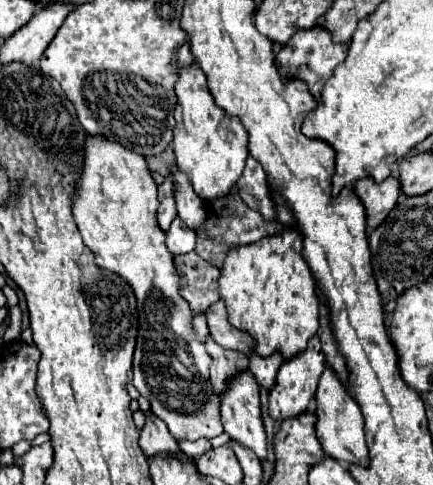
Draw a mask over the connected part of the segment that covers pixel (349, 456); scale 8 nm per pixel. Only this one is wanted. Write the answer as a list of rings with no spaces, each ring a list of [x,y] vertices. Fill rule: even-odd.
[[[324,370],[320,384],[318,384],[316,414],[318,414],[316,436],[328,456],[334,458],[336,462],[342,462],[348,466],[350,464],[368,466],[370,460],[368,460],[368,448],[366,448],[366,440],[364,440],[364,418],[362,418],[360,406],[346,392],[346,388],[334,378],[334,374],[330,374],[328,370]]]

